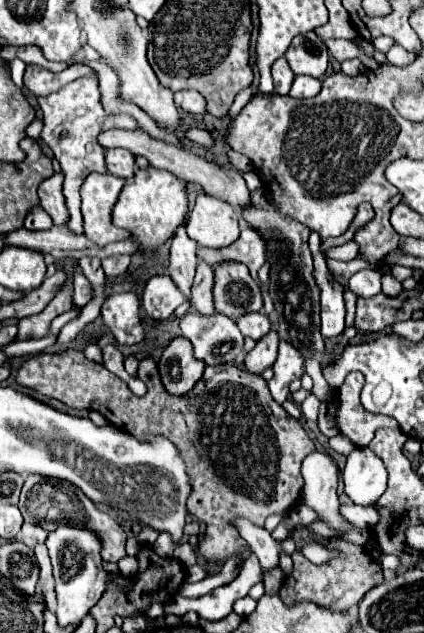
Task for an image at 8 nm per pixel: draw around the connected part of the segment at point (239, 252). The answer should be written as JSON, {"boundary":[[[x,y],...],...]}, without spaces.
{"boundary":[[[243,228],[241,236],[235,244],[231,244],[229,248],[221,248],[221,250],[209,250],[209,248],[197,248],[197,258],[207,262],[211,268],[215,268],[217,264],[223,262],[239,262],[245,264],[249,268],[249,274],[258,283],[258,271],[263,266],[263,258],[265,258],[265,242],[261,240],[259,234],[255,234],[253,228]]]}

